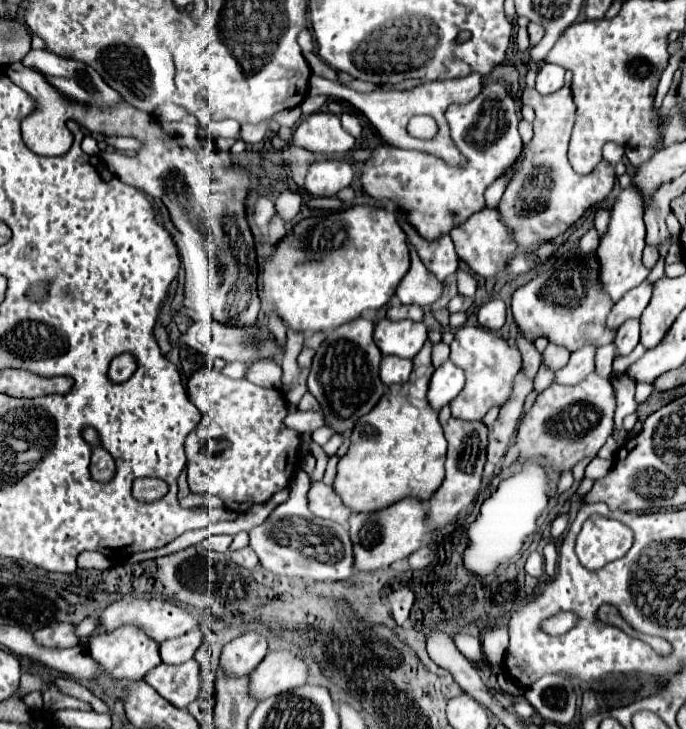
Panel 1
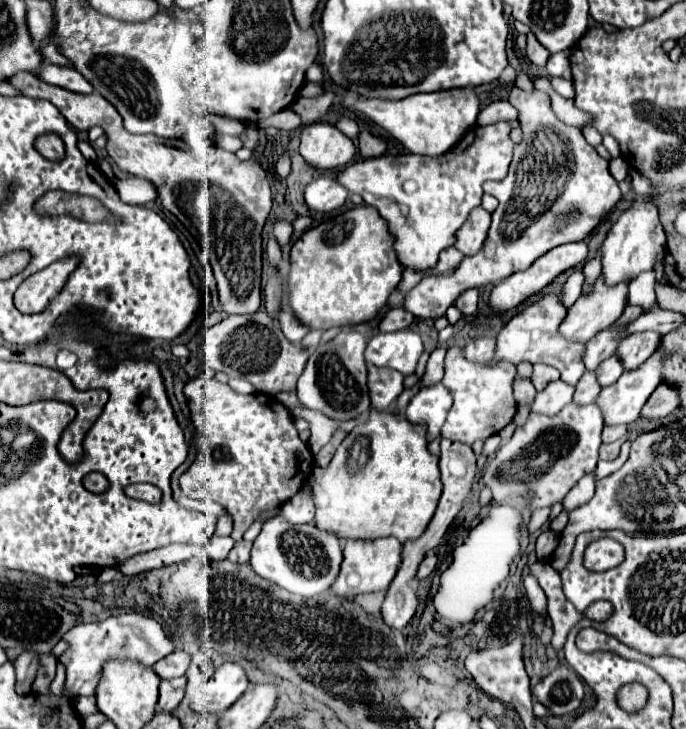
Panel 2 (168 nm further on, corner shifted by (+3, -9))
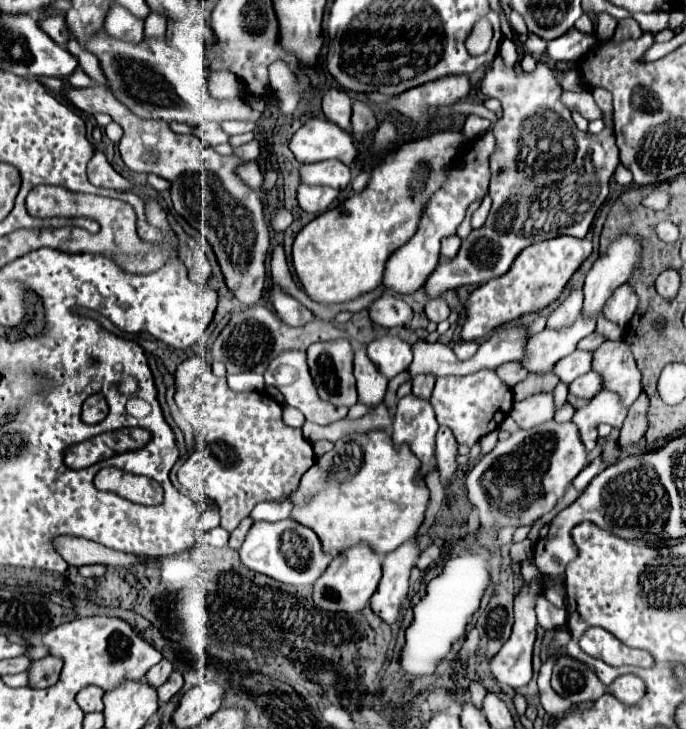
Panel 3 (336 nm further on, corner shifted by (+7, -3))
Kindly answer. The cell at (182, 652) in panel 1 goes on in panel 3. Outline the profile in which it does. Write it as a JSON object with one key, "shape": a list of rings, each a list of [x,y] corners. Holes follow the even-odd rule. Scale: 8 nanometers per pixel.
{"shape":[[[161,659],[155,667],[151,667],[149,671],[147,671],[147,675],[145,675],[145,679],[147,679],[147,683],[151,685],[151,687],[159,687],[159,685],[163,685],[165,683],[165,679],[171,675],[171,671],[173,671],[173,665],[171,665],[171,661],[167,661],[167,659]]]}

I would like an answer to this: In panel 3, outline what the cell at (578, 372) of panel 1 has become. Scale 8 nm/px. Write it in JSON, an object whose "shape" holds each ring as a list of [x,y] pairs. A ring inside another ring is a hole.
{"shape":[[[539,393],[533,395],[525,401],[513,403],[509,415],[515,419],[515,423],[521,429],[529,429],[529,427],[537,427],[545,421],[553,419],[553,395],[551,393]]]}

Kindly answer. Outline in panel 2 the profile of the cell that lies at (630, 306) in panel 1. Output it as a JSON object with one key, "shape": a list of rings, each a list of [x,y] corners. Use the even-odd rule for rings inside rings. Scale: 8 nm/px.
{"shape":[[[611,325],[609,329],[597,333],[589,343],[587,343],[587,353],[585,353],[585,367],[587,369],[597,369],[597,365],[607,359],[617,345],[621,343],[621,339],[627,335],[625,325]]]}

